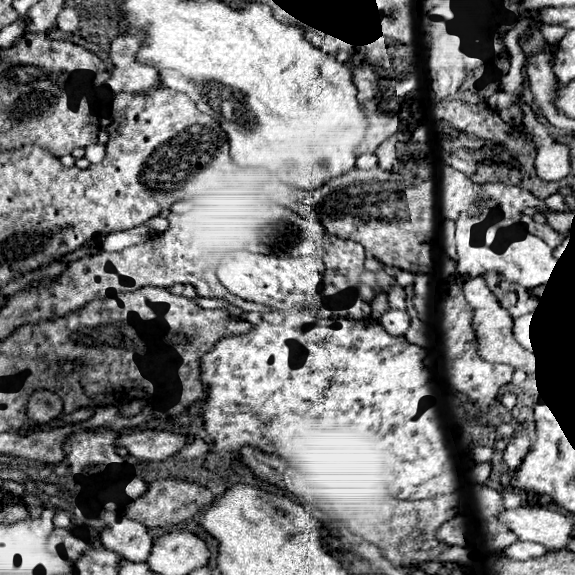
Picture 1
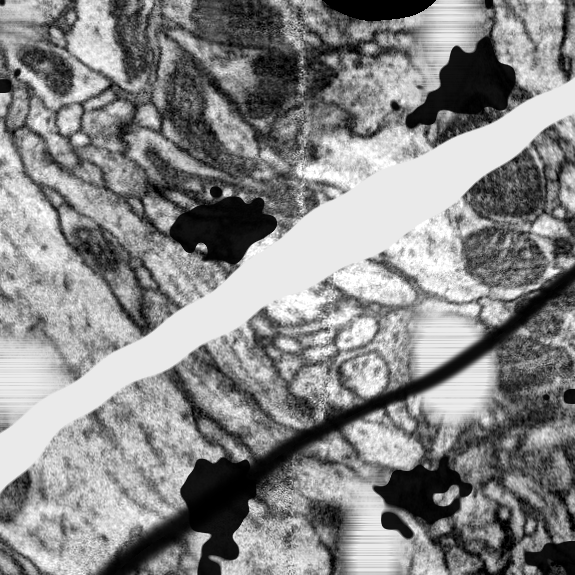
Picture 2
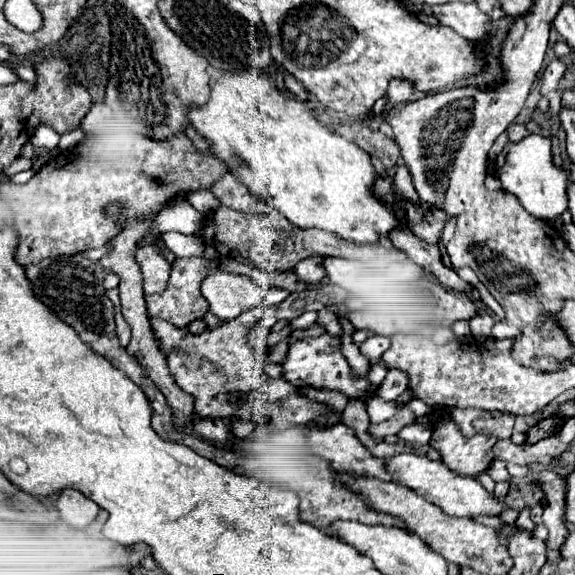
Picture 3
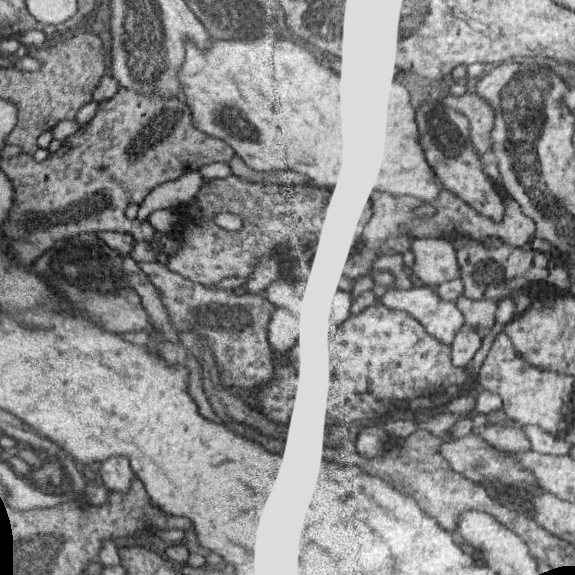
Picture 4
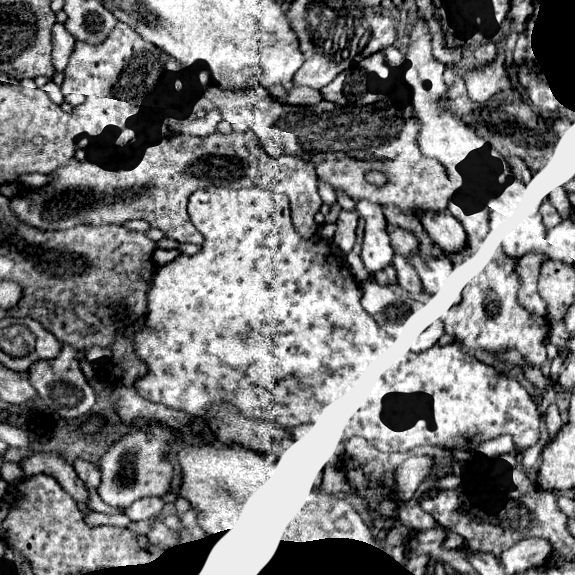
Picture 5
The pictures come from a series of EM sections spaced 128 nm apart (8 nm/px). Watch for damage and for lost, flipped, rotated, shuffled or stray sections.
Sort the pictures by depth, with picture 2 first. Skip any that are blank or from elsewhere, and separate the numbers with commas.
2, 3, 4, 1, 5

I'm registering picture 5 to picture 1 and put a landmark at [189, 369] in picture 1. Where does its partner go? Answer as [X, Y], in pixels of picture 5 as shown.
[149, 304]

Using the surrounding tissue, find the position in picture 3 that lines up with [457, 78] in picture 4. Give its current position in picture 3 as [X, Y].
[381, 112]

